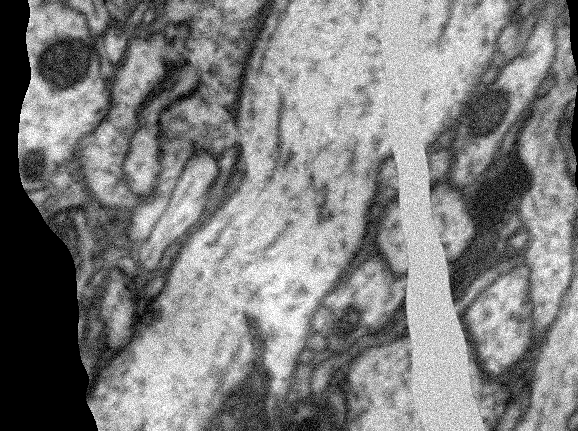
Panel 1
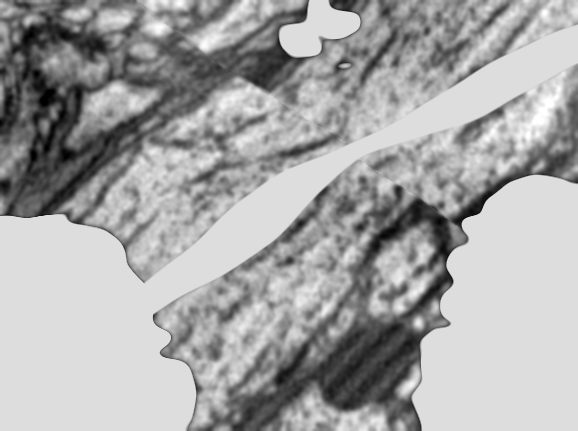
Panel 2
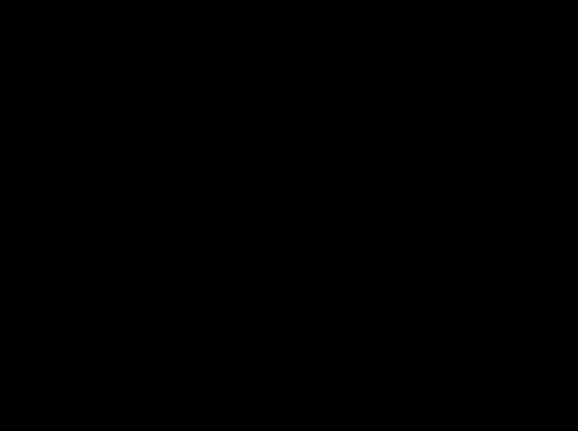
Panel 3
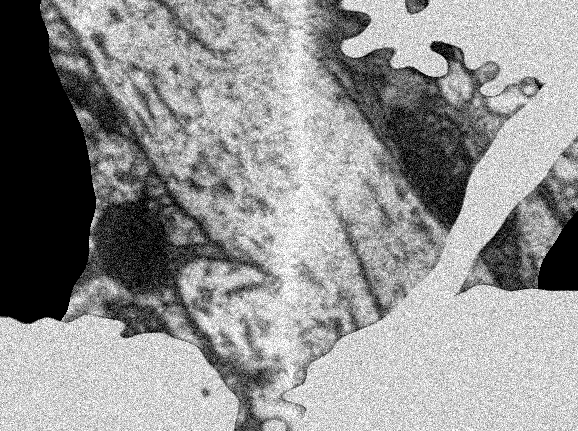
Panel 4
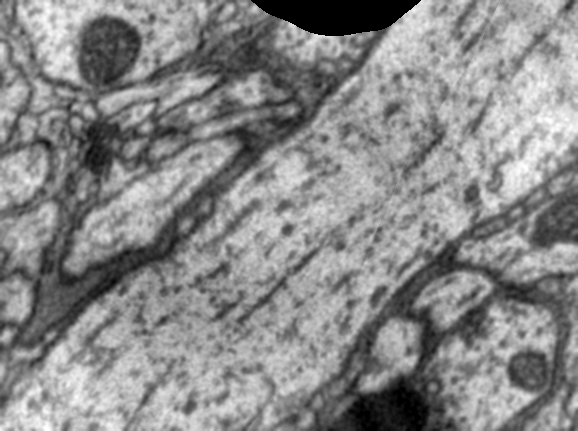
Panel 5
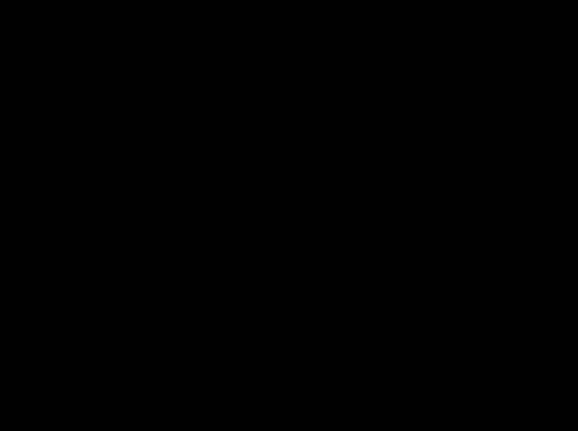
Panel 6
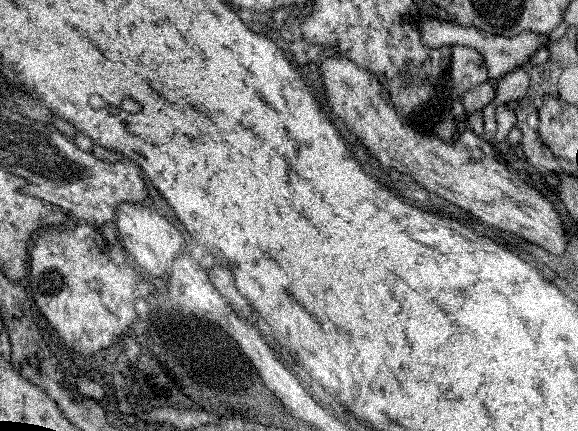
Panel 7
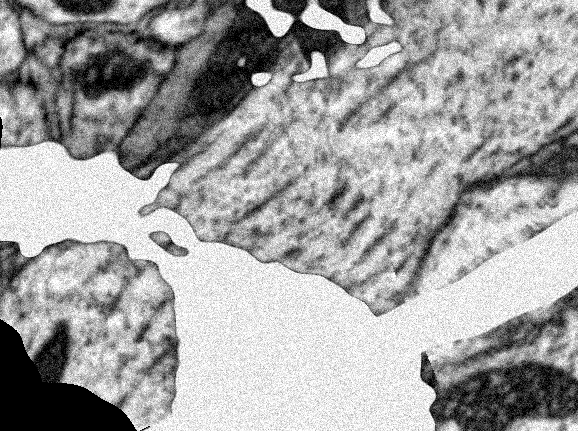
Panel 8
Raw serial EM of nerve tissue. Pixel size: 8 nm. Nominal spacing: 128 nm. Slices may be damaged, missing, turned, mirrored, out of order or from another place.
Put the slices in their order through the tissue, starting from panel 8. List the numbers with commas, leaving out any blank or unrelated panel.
8, 4, 2, 5, 7, 1

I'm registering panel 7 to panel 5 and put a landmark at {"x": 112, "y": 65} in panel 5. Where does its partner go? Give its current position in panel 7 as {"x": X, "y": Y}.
{"x": 493, "y": 11}

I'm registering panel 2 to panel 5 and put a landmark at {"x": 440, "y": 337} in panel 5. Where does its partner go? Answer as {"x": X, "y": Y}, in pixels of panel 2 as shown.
{"x": 432, "y": 281}

